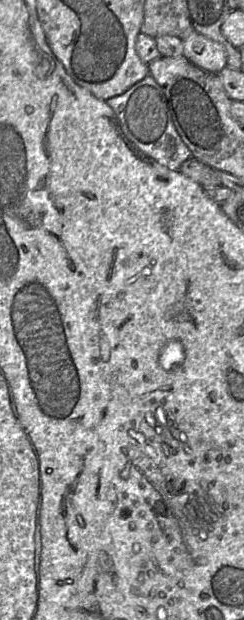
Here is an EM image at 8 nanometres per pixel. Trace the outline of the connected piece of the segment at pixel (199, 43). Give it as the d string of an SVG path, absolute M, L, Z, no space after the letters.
M192 33L182 39L183 57L200 69L218 74L227 66L227 54L223 45L209 38Z

